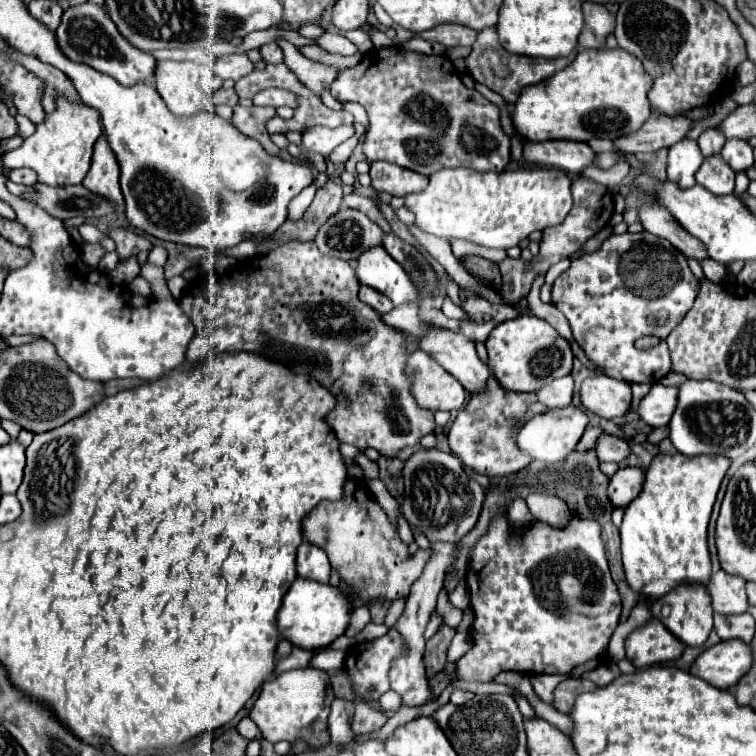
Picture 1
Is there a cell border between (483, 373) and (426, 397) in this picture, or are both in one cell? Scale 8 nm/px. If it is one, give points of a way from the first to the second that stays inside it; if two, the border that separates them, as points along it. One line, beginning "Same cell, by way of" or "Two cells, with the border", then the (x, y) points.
Two cells, with the border (419, 348), (425, 350), (427, 355), (430, 355), (449, 373), (452, 373), (461, 382), (466, 392)

